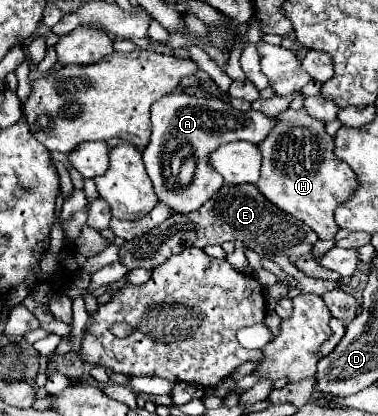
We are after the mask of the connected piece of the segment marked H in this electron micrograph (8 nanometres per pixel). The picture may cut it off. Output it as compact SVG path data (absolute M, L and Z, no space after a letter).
M287 109L279 115L279 123L259 145L263 169L257 187L279 209L307 221L319 239L333 239L339 231L333 215L339 203L351 199L359 181L345 163L333 155L333 139L325 133L325 123L309 117L305 109Z

